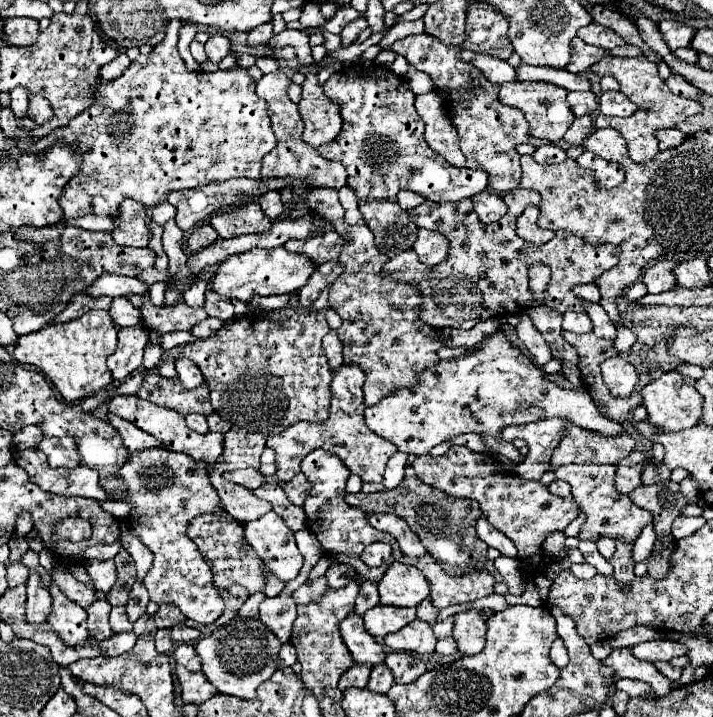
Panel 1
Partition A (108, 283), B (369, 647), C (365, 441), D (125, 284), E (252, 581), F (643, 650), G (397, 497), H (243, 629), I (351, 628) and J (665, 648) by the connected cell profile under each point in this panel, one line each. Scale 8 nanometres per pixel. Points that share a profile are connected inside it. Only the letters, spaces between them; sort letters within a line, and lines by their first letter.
A D
B I
C
E
F J
G
H

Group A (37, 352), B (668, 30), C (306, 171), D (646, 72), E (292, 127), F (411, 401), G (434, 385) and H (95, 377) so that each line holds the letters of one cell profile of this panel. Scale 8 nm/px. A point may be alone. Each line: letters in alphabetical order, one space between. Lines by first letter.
A H
B
C E
D
F G

